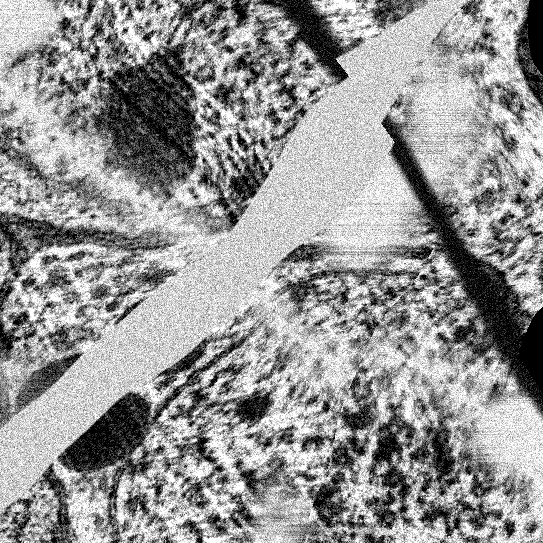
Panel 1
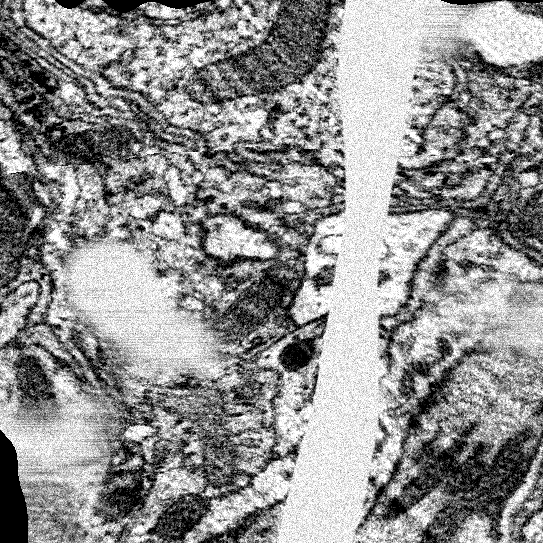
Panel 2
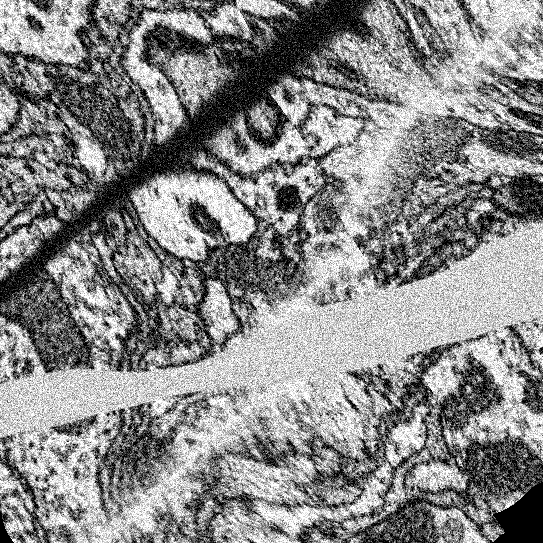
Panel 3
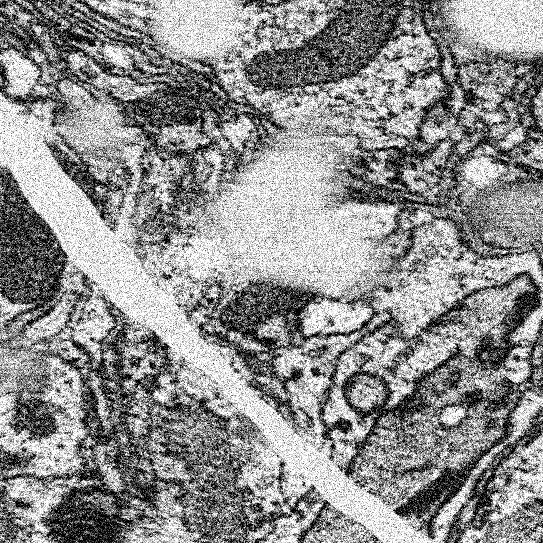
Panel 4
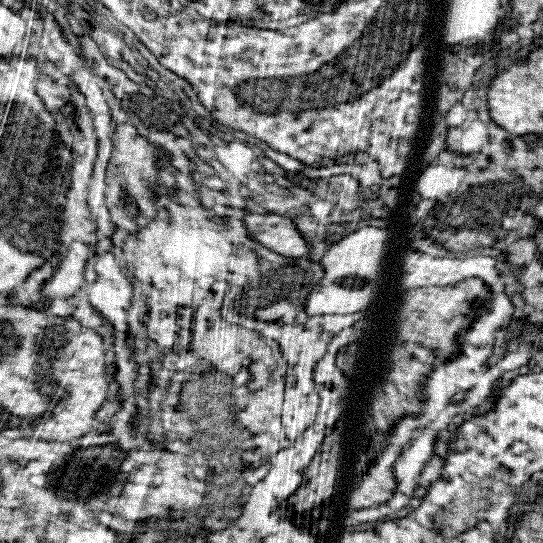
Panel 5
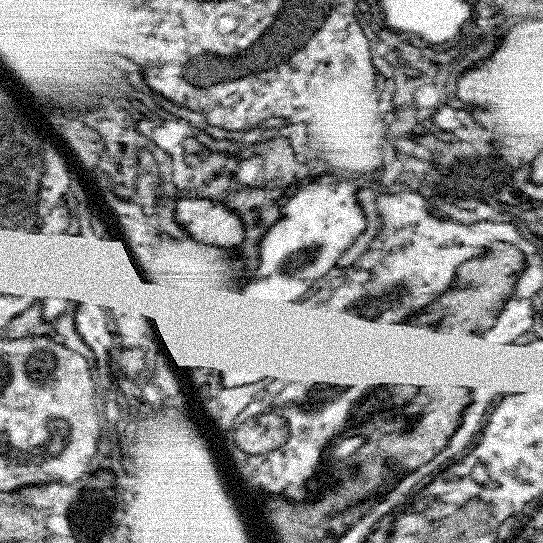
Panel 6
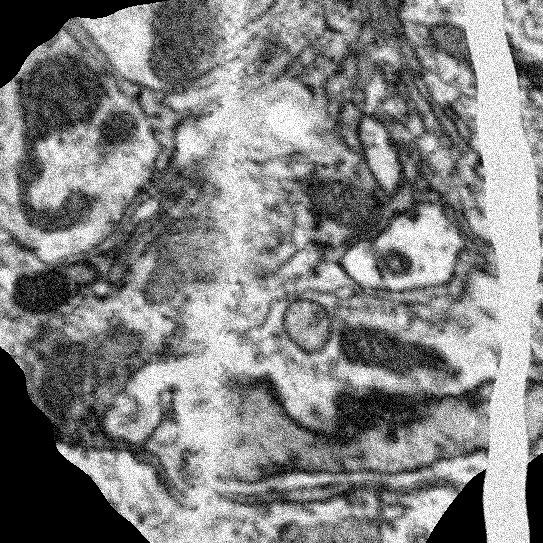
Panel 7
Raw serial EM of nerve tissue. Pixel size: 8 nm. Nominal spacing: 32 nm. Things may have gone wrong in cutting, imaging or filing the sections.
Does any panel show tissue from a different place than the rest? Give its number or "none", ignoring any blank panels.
1

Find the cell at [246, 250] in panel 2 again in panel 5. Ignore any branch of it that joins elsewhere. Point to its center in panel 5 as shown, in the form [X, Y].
[277, 234]

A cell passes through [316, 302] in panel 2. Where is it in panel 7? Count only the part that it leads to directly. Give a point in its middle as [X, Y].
[428, 248]

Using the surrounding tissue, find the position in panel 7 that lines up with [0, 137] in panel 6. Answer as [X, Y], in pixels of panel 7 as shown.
[207, 10]

